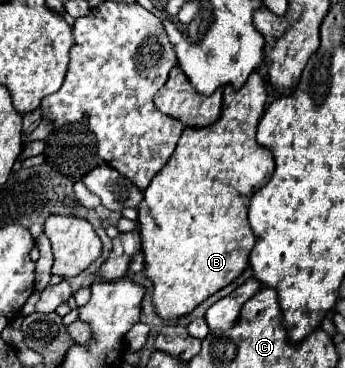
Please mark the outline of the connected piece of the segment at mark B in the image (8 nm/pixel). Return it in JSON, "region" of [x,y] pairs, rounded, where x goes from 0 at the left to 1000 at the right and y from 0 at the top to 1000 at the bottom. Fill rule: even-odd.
{"region":[[[736,193],[690,247],[649,236],[643,313],[626,334],[580,351],[533,351],[504,421],[475,459],[441,486],[400,563],[400,606],[417,688],[417,747],[441,764],[446,845],[470,867],[510,872],[551,856],[591,813],[678,769],[719,726],[719,693],[742,644],[719,611],[719,546],[794,470],[788,416],[742,389],[742,345],[771,285],[771,231]]]}

